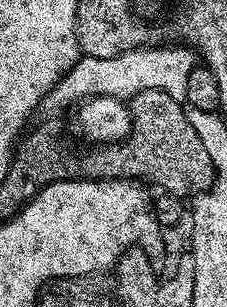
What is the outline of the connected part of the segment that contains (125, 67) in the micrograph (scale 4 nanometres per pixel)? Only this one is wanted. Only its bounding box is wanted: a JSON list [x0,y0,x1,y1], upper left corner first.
[39,45,198,116]

